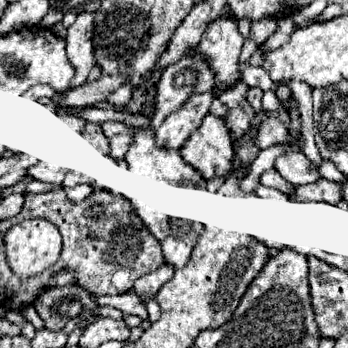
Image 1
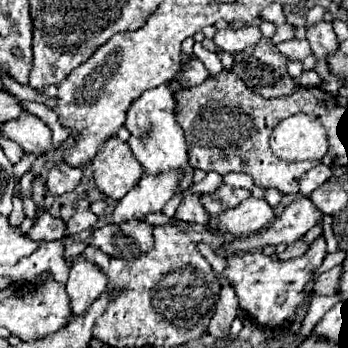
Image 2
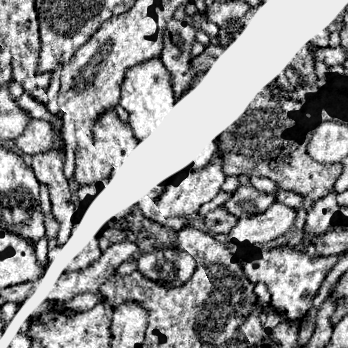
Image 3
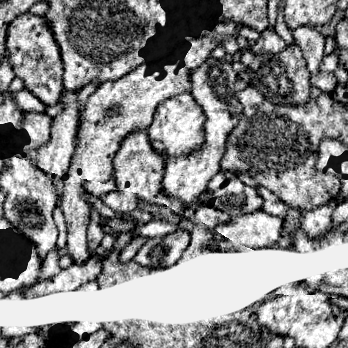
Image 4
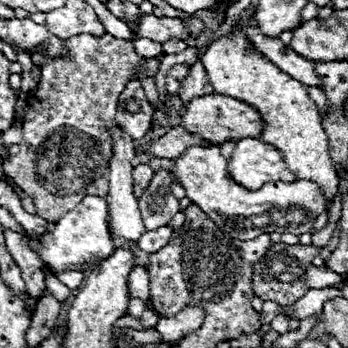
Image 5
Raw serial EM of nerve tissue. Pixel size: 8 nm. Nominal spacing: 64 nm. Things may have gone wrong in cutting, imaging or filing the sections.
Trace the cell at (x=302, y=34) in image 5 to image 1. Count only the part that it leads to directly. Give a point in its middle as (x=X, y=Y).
(x=334, y=304)

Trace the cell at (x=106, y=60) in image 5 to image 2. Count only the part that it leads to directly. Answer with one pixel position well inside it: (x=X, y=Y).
(x=170, y=295)

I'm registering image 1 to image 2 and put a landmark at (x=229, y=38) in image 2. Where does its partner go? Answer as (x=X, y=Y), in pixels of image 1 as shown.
(x=116, y=332)

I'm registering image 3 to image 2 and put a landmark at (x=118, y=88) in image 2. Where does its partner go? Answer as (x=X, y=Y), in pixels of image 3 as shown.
(x=115, y=67)

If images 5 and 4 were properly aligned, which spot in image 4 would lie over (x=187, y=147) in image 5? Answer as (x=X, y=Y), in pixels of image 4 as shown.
(x=168, y=185)

